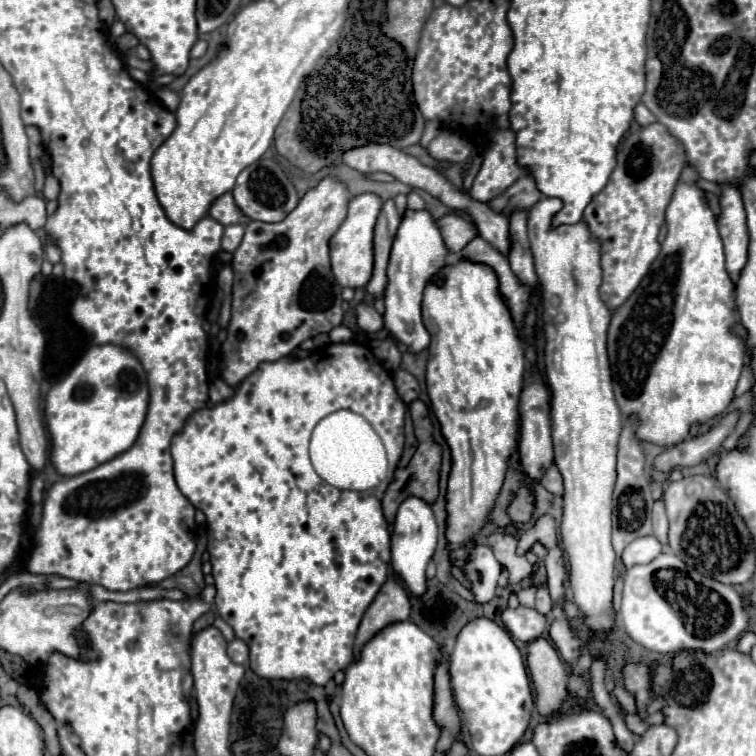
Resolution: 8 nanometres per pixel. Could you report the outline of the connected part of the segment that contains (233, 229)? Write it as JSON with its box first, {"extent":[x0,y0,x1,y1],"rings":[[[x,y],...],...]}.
{"extent":[221,226,243,252],"rings":[[[229,226],[229,228],[225,230],[225,234],[223,234],[221,248],[223,248],[225,252],[233,252],[233,250],[239,246],[241,238],[243,238],[243,230],[239,230],[237,226]]]}

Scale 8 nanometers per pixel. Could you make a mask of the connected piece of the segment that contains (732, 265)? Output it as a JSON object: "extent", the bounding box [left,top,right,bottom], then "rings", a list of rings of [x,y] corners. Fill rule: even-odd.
{"extent":[717,184,749,282],"rings":[[[721,184],[721,188],[723,188],[723,194],[721,194],[723,212],[717,220],[717,226],[725,246],[727,270],[731,278],[737,282],[737,276],[745,266],[745,252],[749,242],[749,234],[745,228],[745,210],[741,202],[741,192],[735,186]]]}

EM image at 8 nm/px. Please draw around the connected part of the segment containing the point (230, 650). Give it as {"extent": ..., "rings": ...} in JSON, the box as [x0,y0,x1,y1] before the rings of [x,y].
{"extent":[227,638,249,664],"rings":[[[235,638],[235,640],[231,640],[229,646],[227,646],[227,654],[229,654],[229,658],[231,658],[235,664],[245,664],[247,658],[249,658],[249,648],[247,648],[247,644],[245,644],[243,640]]]}

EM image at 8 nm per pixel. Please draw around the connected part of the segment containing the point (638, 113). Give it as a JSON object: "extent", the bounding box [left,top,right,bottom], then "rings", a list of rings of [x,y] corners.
{"extent":[635,104,655,126],"rings":[[[637,104],[637,106],[635,106],[635,122],[639,122],[641,126],[645,126],[645,124],[655,122],[655,116],[653,116],[643,104]]]}

